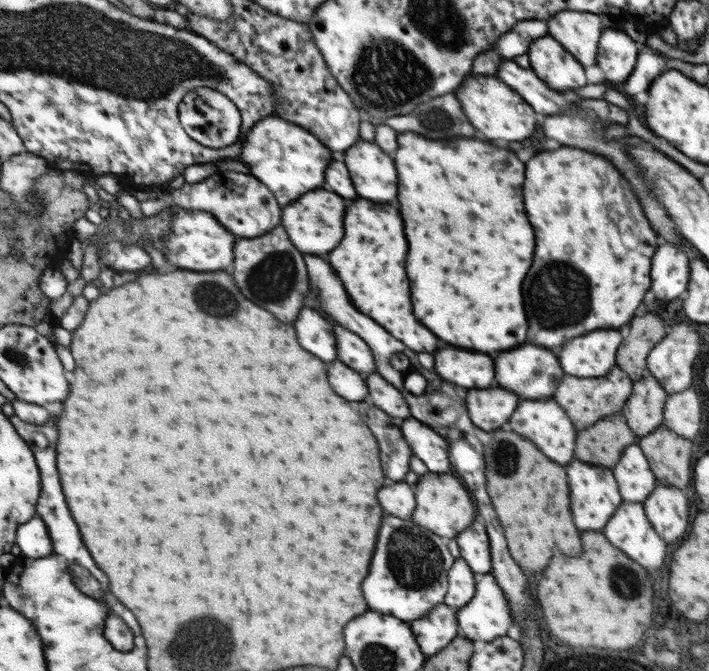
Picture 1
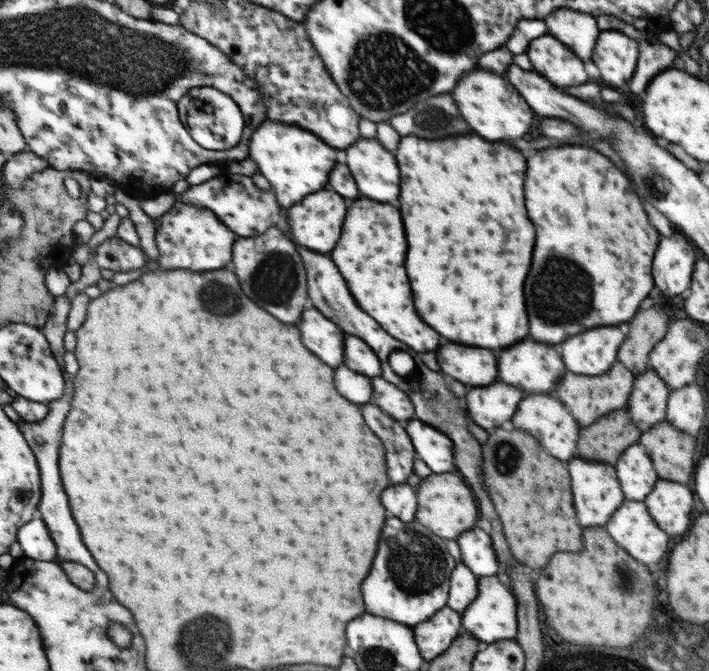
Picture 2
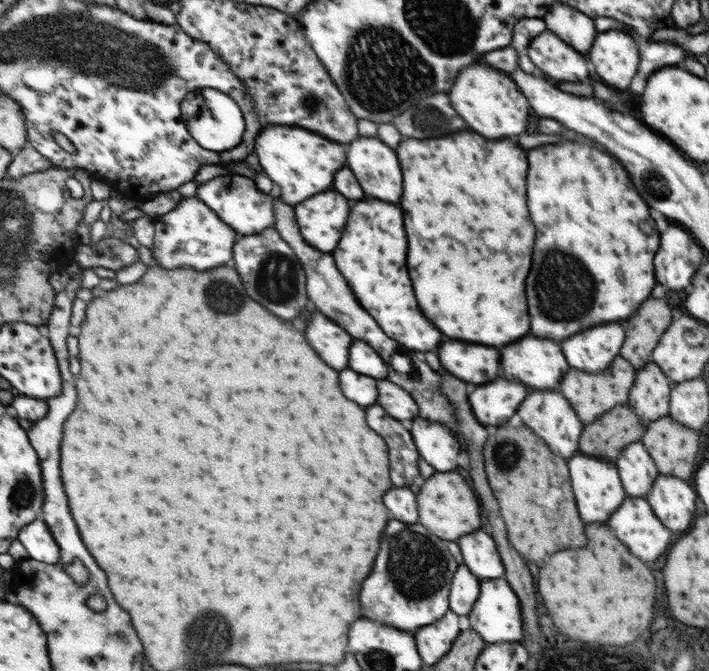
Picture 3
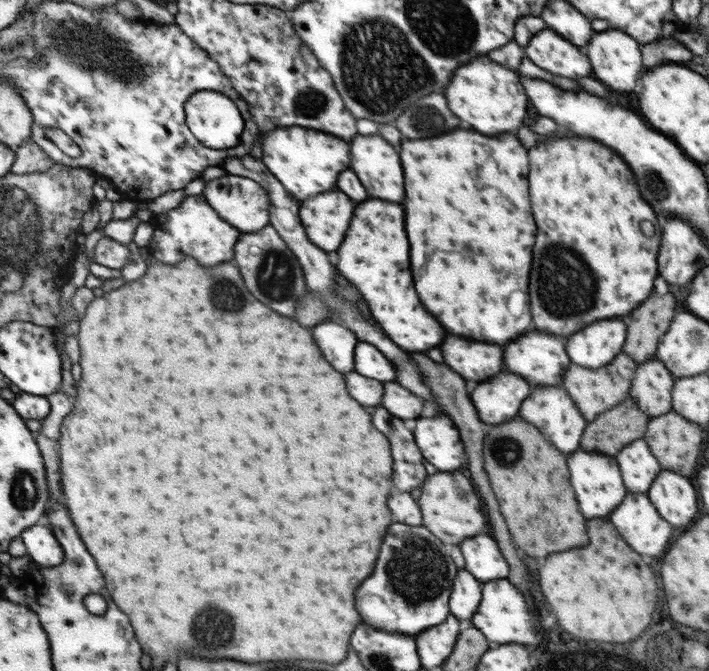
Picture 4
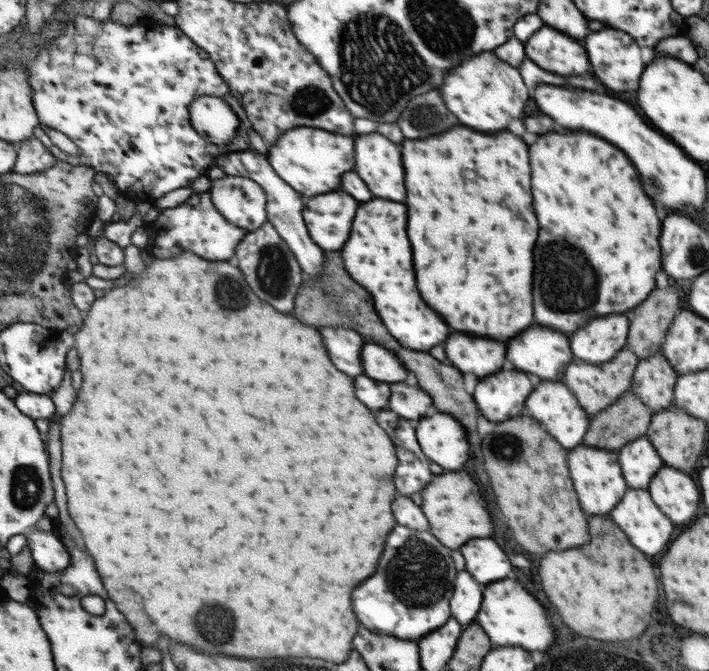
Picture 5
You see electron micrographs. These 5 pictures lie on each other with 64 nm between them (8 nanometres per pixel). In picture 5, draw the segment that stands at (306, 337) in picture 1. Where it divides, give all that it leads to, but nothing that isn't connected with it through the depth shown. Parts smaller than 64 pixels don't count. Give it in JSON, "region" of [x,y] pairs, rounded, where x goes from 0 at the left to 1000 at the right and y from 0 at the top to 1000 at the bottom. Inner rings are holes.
{"region":[[[487,487],[450,489],[456,495],[456,513],[461,513],[461,525],[467,525],[467,537],[472,537],[472,548],[478,554],[489,554],[489,560],[506,560],[512,548],[511,519],[515,507],[511,499]]]}

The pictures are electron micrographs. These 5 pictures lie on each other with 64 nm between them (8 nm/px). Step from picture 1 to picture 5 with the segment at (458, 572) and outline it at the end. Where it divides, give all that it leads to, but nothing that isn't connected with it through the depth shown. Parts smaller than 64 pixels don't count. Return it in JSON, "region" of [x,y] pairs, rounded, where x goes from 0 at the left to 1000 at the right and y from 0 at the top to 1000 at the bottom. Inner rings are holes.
{"region":[[[647,851],[635,891],[636,918],[647,930],[657,933],[670,924],[678,900],[680,875],[659,851]]]}

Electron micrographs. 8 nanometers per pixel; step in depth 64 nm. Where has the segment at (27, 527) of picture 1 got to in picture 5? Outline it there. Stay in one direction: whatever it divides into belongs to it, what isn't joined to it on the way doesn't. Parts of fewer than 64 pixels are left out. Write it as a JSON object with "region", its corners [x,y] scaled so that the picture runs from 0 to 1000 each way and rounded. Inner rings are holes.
{"region":[[[47,787],[38,796],[49,841],[62,852],[80,854],[100,845],[100,823],[79,791]]]}

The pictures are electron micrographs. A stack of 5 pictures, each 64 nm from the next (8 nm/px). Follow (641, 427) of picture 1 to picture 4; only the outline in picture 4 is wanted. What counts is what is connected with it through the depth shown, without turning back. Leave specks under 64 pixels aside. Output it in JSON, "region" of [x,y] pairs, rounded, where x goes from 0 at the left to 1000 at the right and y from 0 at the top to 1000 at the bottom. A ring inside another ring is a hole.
{"region":[[[924,534],[898,544],[887,590],[900,599],[915,623],[938,618],[948,611],[944,608],[944,584],[946,584],[949,563],[946,554],[934,538]]]}

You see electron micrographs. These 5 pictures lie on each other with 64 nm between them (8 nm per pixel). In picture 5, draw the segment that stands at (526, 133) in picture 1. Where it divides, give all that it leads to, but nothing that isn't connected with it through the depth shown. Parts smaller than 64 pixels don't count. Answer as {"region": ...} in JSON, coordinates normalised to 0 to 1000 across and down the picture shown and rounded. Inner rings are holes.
{"region":[[[681,77],[681,83],[667,83],[659,95],[647,95],[642,107],[630,110],[630,125],[622,131],[622,146],[628,161],[650,185],[676,197],[704,197],[712,194],[721,179],[735,176],[743,134],[726,101],[701,89],[693,77]]]}

